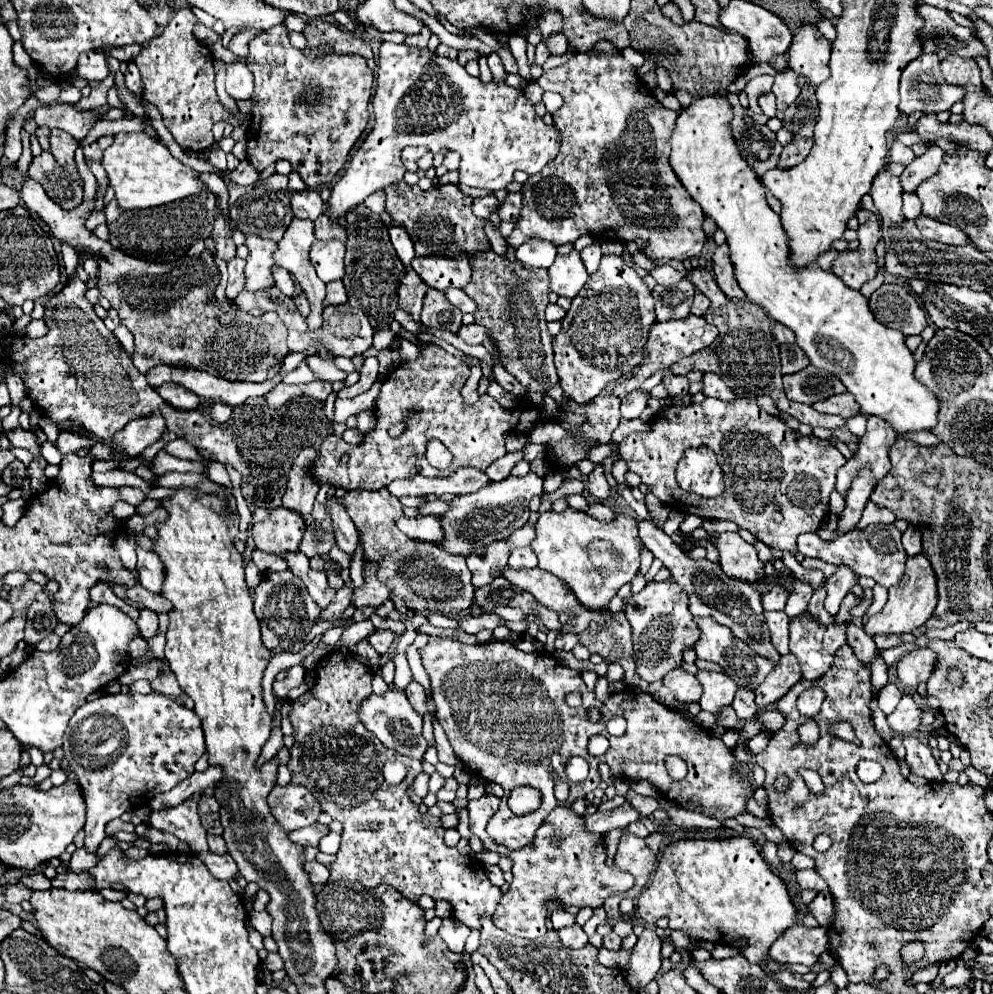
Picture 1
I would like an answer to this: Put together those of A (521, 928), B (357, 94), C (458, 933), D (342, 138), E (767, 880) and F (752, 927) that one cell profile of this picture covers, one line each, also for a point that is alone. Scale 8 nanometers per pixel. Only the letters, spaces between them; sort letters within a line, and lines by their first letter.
A
B D
C
E F

